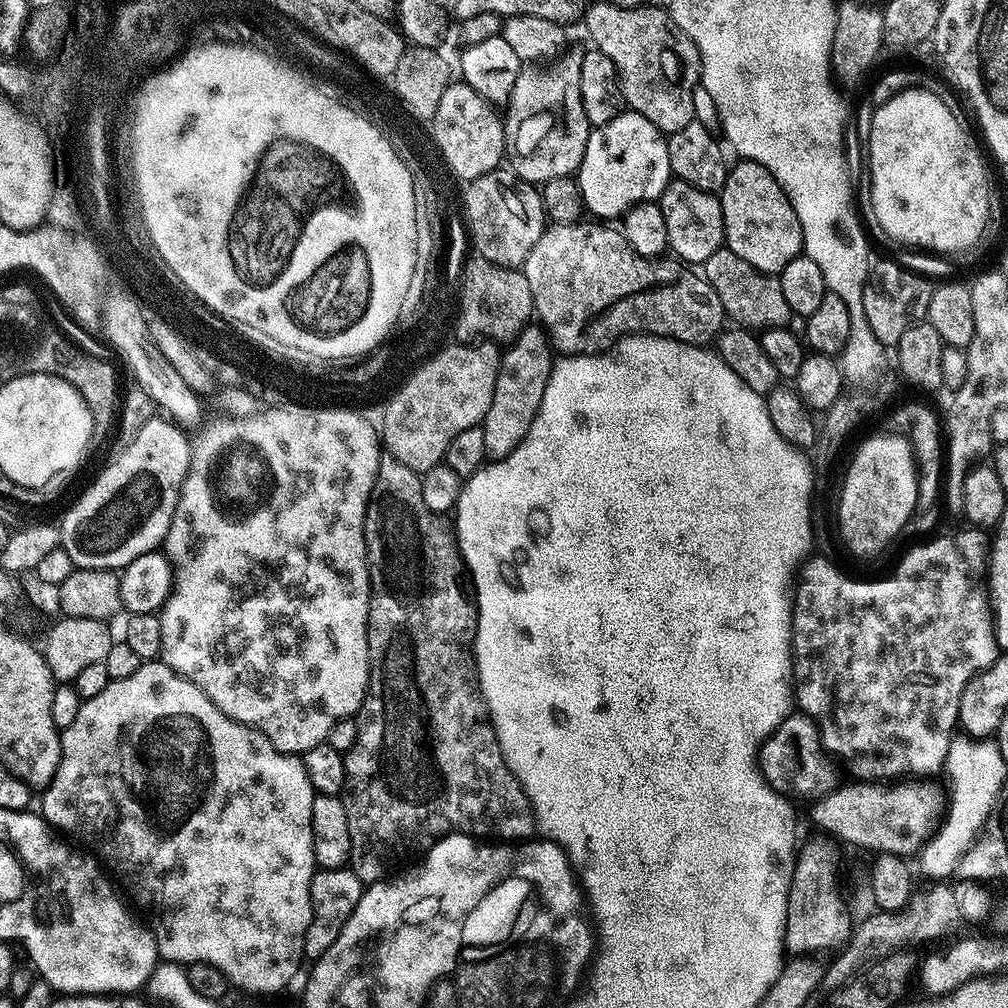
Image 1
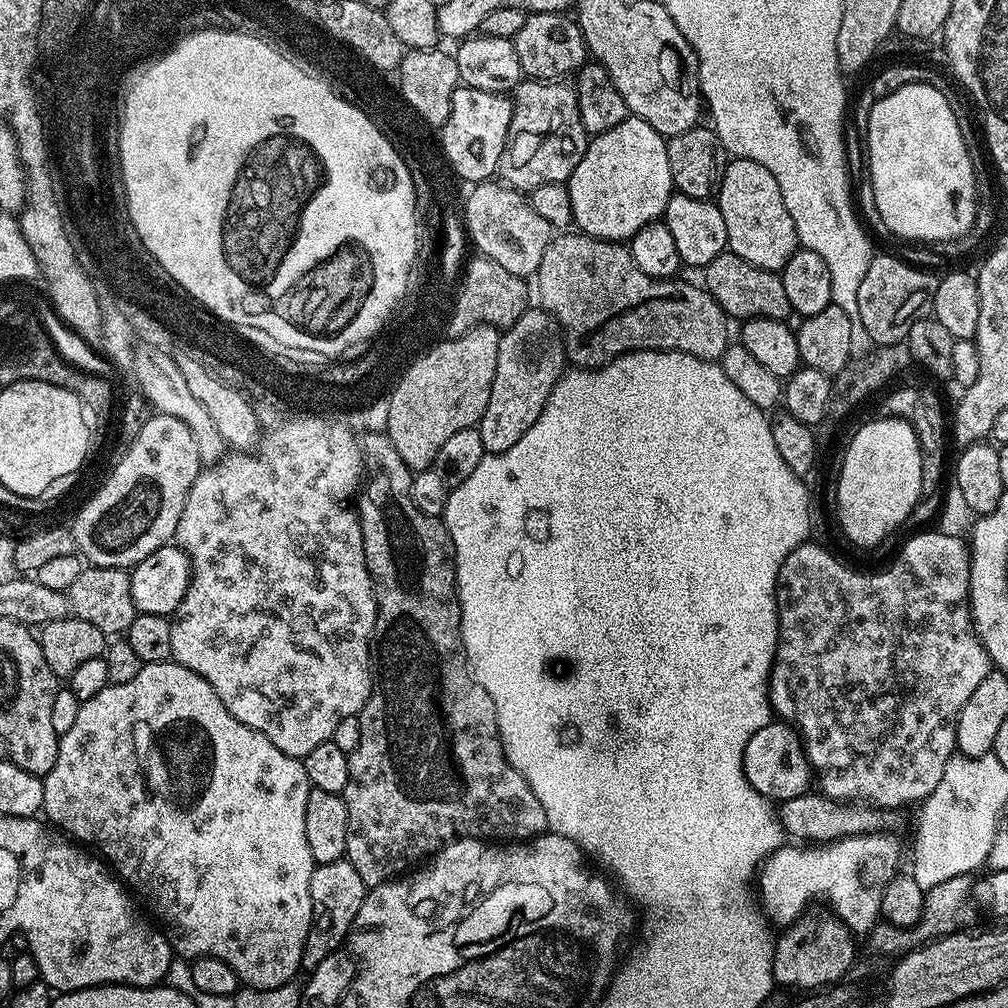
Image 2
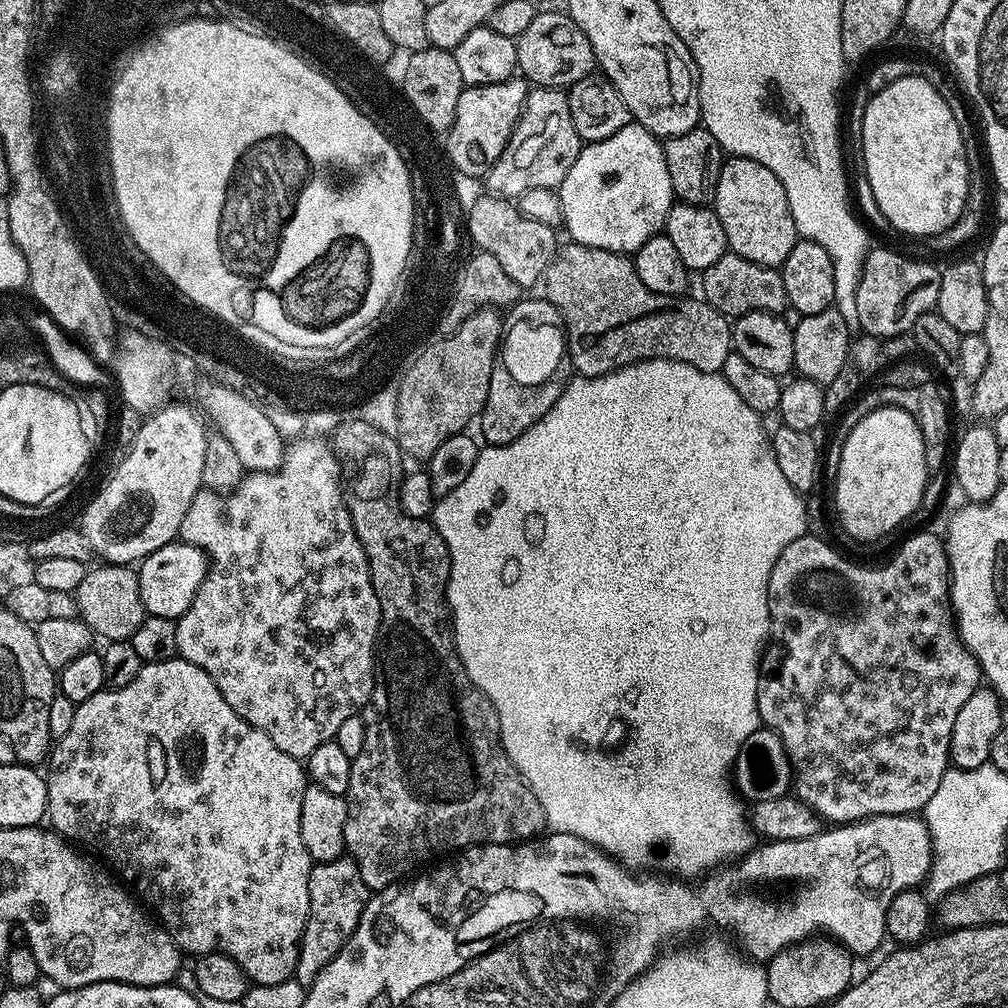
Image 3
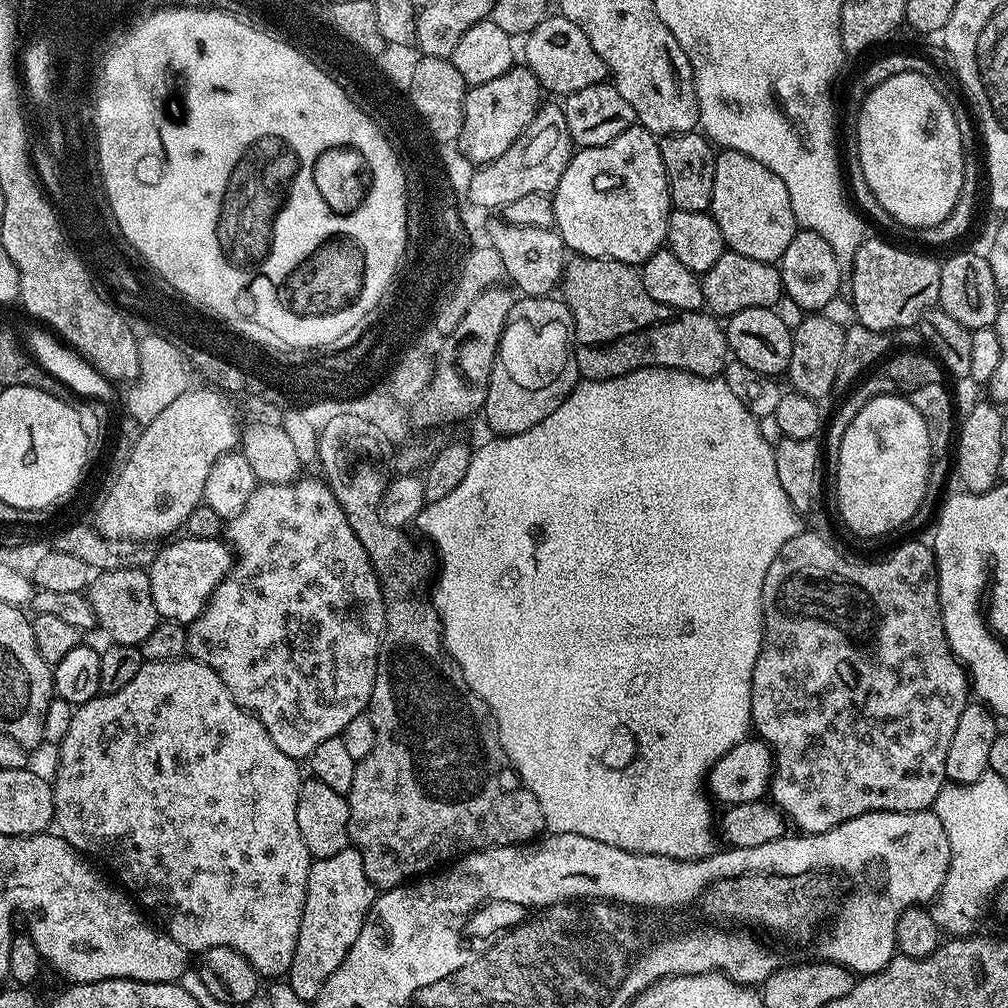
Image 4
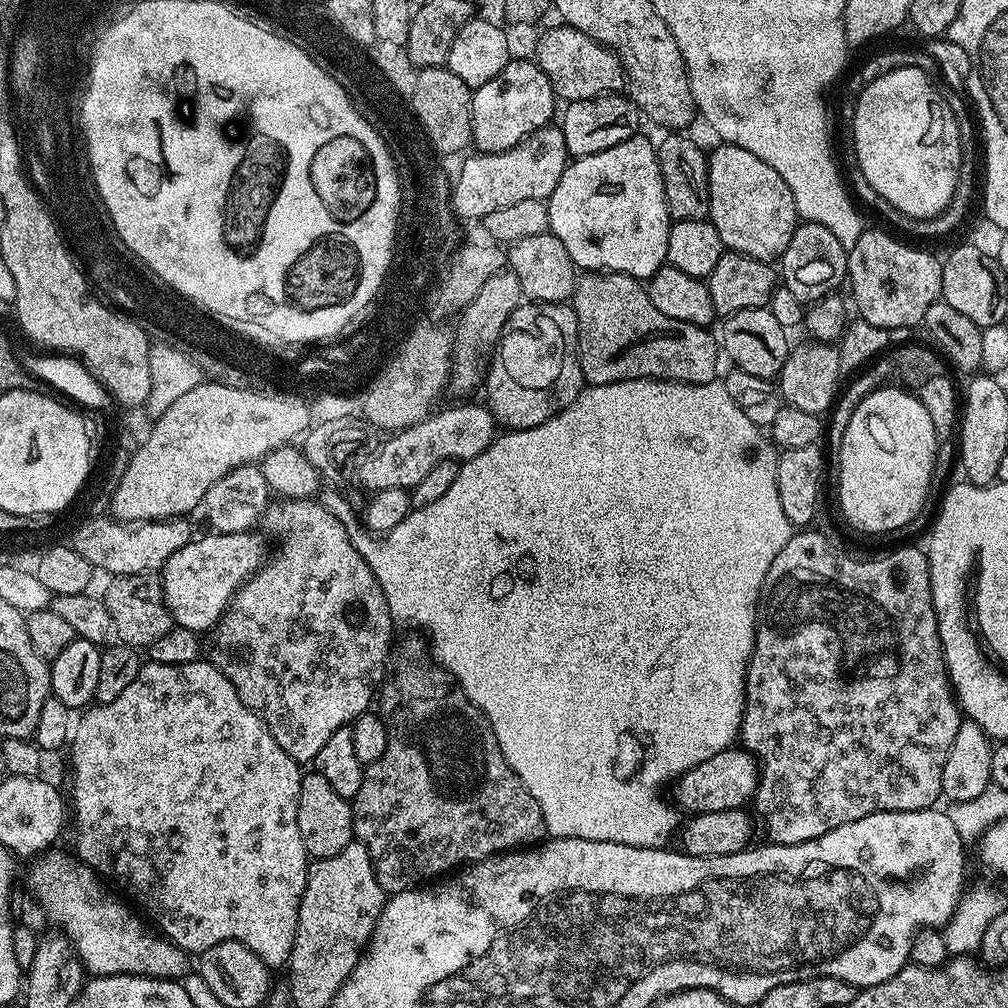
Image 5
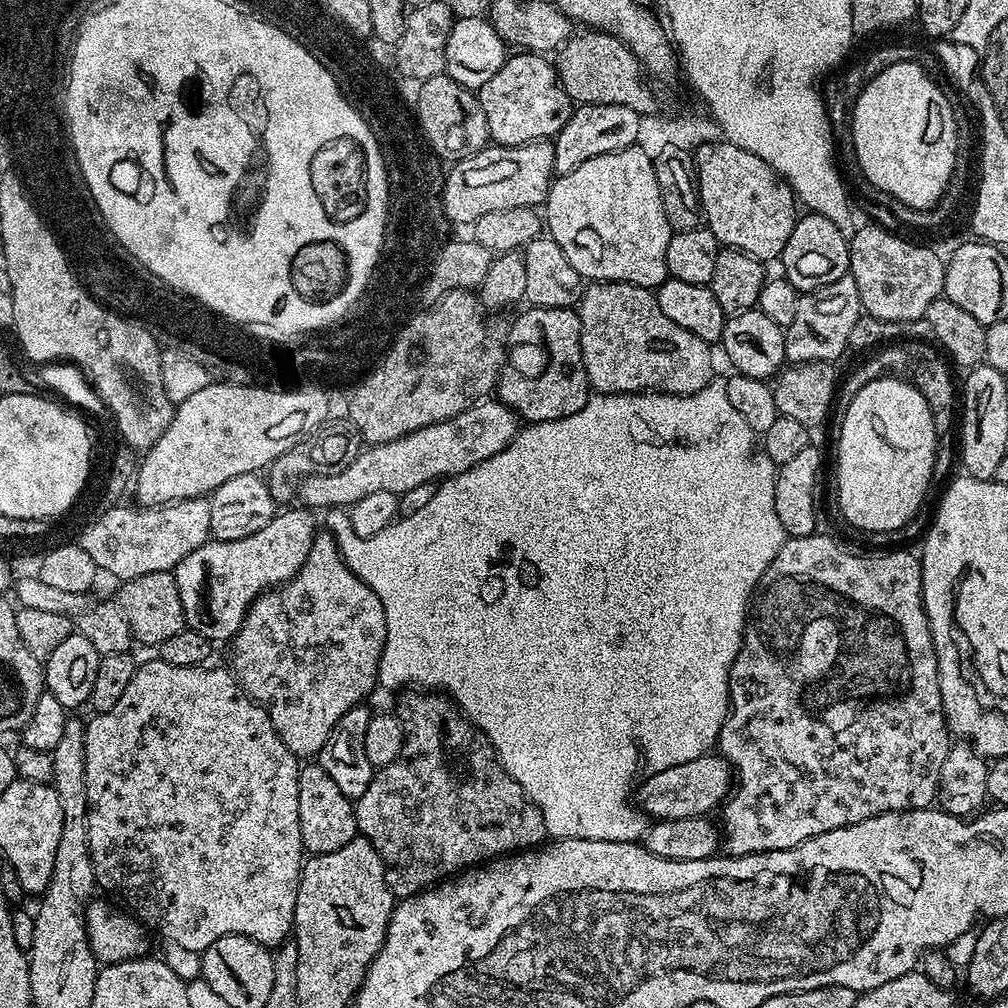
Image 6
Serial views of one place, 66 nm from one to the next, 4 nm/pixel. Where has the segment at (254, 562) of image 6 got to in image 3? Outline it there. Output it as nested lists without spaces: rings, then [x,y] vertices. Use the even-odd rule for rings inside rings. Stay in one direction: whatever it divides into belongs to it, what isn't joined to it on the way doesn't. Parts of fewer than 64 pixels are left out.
[[[179,538],[144,557],[139,561],[138,575],[145,613],[158,618],[179,620],[182,614],[186,614],[190,602],[194,602],[194,596],[198,594],[208,573],[208,565],[208,557],[203,550],[193,544],[185,544]]]

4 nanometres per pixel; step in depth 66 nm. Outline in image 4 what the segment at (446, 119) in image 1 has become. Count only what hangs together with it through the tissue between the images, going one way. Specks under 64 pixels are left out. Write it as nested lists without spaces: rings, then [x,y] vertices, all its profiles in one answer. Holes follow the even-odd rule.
[[[513,66],[506,74],[498,74],[491,82],[473,84],[464,93],[464,117],[458,147],[472,166],[488,164],[494,158],[502,158],[510,146],[514,146],[521,134],[530,126],[536,112],[542,106],[542,89],[538,78],[527,66]]]

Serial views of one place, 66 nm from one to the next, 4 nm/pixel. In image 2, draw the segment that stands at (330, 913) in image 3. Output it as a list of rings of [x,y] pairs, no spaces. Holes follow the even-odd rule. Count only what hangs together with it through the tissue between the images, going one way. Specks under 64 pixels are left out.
[[[348,859],[316,864],[313,867],[310,878],[312,925],[302,954],[302,965],[305,969],[317,968],[348,937],[354,918],[358,918],[358,910],[362,910],[365,895],[362,878],[358,878],[358,870],[354,870]]]

